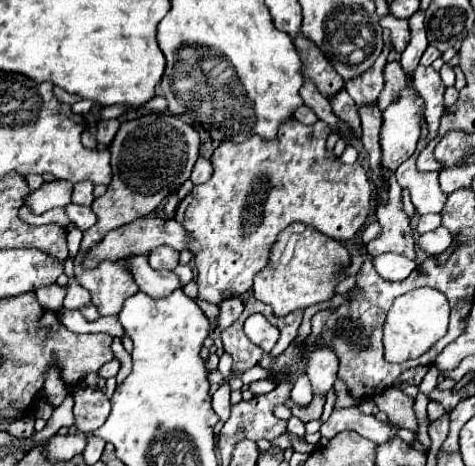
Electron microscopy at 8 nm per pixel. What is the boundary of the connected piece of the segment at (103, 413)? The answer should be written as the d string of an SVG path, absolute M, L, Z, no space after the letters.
M93 387L75 389L73 401L75 401L73 405L75 425L79 431L95 431L109 417L111 403L101 389L93 389Z

